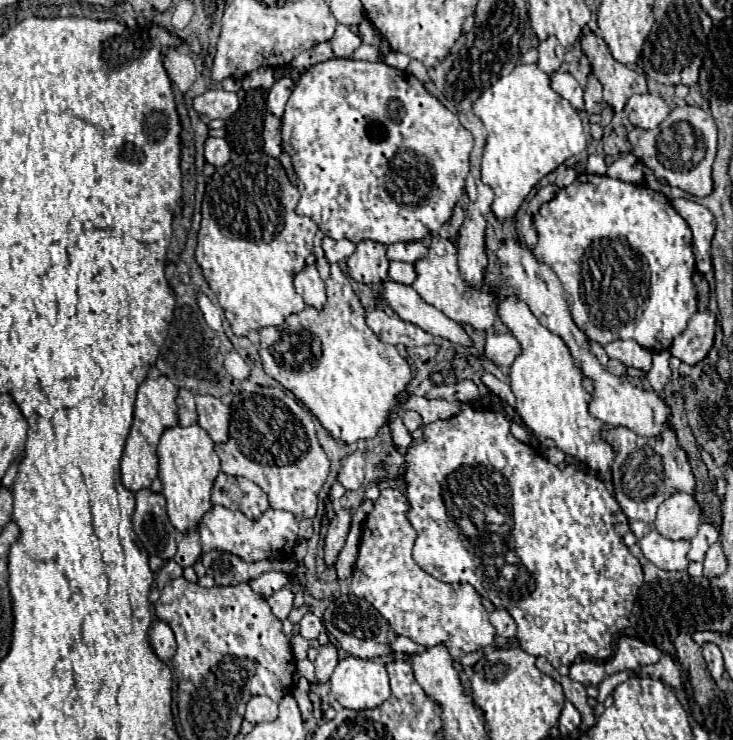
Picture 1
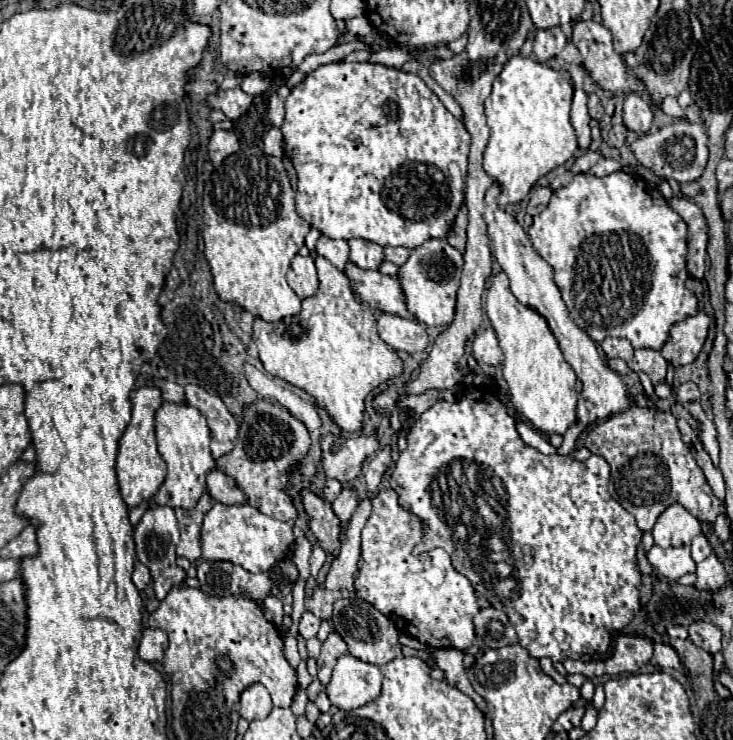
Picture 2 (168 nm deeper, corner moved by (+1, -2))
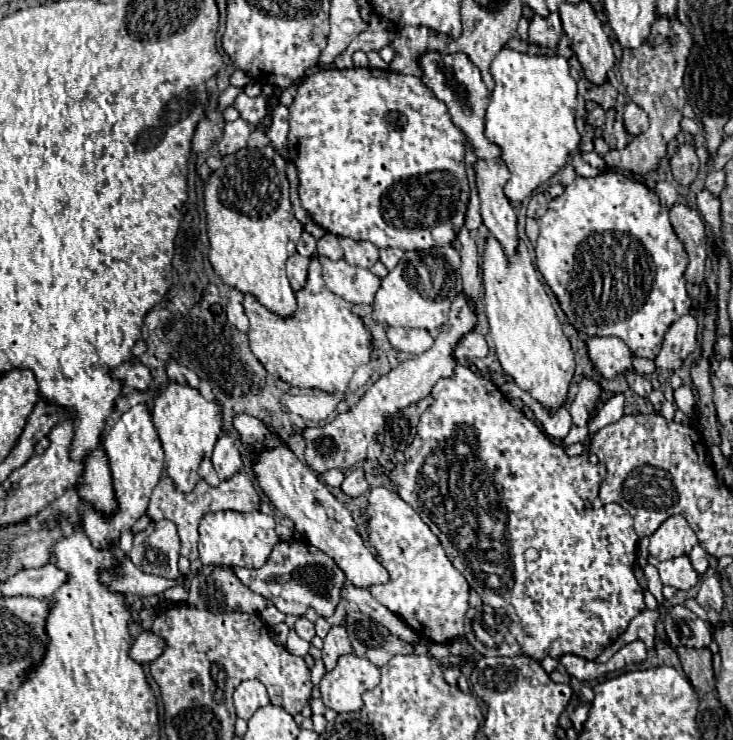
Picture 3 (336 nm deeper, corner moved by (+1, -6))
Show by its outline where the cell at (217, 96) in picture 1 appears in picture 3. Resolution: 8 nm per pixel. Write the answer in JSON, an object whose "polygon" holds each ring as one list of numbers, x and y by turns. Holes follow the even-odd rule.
{"polygon":[[241,92,235,100,235,108,239,110,241,118,247,120,249,124,257,126,265,114,267,114,267,98,265,96,255,96,255,98,249,98,245,92]]}

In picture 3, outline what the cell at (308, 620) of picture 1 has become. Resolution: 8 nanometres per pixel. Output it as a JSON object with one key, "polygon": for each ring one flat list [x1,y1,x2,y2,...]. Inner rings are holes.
{"polygon":[[301,616,301,618,297,618,297,622,295,622,295,632,297,632,299,638,311,642,313,636,315,636,315,626,313,626,313,622,309,622,305,616]]}

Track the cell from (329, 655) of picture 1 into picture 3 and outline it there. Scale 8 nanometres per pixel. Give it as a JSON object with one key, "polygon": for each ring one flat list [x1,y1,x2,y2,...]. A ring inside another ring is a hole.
{"polygon":[[331,626,327,636,325,636,325,646,323,646,323,662,327,670,333,670,337,664,337,658,343,654,353,652,349,636,343,626]]}

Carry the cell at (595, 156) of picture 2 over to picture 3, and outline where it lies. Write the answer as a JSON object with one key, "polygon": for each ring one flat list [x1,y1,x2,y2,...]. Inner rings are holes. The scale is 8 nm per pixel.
{"polygon":[[657,18,651,26,649,38,635,50,625,48,623,58,619,64,621,82,625,86,627,96,647,112,649,116,649,130,635,136,623,150,610,150,603,159,607,165,619,170,629,170,633,174,647,174,655,172,661,158,667,154,667,144,677,138,681,132,681,110,687,102,685,88,683,88,683,74,687,68,687,56,691,50,691,34,679,20]]}

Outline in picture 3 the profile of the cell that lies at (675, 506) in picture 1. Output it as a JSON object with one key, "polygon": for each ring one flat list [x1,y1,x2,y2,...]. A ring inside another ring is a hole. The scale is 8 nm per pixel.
{"polygon":[[671,516,667,518,653,534,649,544,649,554,657,560,669,560,675,556,685,556,691,552,691,548,697,544,697,536,687,526,687,520,683,516]]}

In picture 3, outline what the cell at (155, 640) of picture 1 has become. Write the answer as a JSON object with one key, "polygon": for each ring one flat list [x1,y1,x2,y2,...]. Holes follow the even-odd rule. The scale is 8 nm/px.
{"polygon":[[141,632,133,640,129,656,139,664,147,664,147,662,153,662,155,658,159,658,163,654,163,650,165,650,163,638,155,636,153,632]]}

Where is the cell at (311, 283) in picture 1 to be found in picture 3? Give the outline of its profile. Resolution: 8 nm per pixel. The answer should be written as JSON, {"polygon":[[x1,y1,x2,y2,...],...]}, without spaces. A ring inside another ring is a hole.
{"polygon":[[297,252,287,260,287,278,295,292,301,290,307,282,307,266,309,266,309,258,303,258]]}

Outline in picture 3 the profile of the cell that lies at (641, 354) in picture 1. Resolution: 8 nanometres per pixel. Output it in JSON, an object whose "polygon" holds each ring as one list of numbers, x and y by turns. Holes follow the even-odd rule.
{"polygon":[[587,338,587,354,593,362,593,370,607,380,631,370,633,354,619,338]]}

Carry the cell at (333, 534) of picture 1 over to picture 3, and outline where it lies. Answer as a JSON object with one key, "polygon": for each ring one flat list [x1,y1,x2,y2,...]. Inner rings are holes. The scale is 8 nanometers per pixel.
{"polygon":[[353,468,353,470,349,470,347,476,345,476,345,480,343,480,343,484,341,484,341,490,343,490,345,494,353,496,353,498,365,494,365,492,369,490,369,486,367,486,363,468]]}

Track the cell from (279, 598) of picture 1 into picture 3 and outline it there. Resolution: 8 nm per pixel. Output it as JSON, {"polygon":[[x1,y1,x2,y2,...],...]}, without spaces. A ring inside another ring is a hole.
{"polygon":[[269,602,267,608,261,612,261,618,263,618,263,622,265,622,267,626,275,626,275,624,279,624,279,622,285,620,285,614,279,612,279,610]]}

